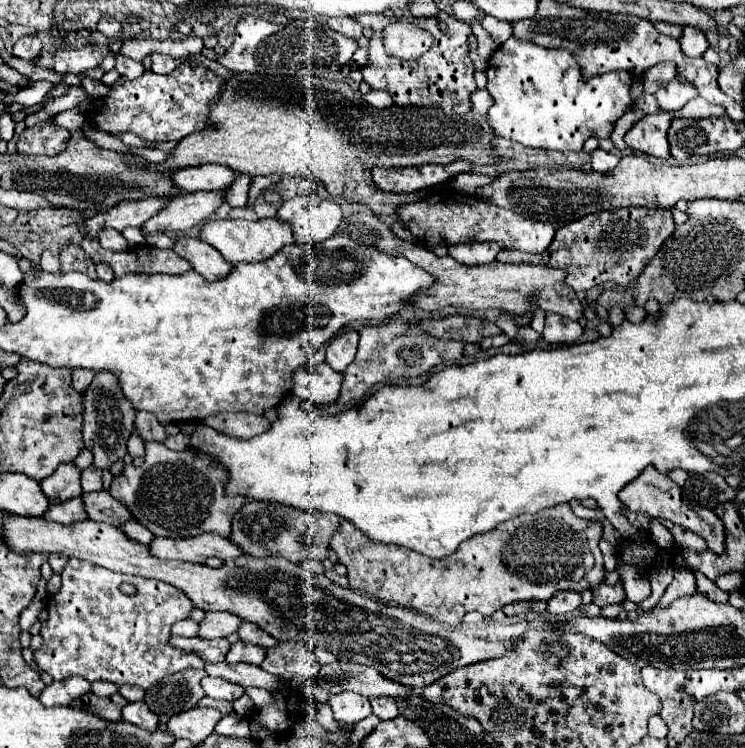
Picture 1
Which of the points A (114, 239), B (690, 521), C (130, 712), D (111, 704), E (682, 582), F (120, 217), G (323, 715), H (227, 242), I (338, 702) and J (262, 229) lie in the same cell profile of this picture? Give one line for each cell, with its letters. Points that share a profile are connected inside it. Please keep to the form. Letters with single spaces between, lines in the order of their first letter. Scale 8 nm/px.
A
B
C
D
E
F
G
H J
I

